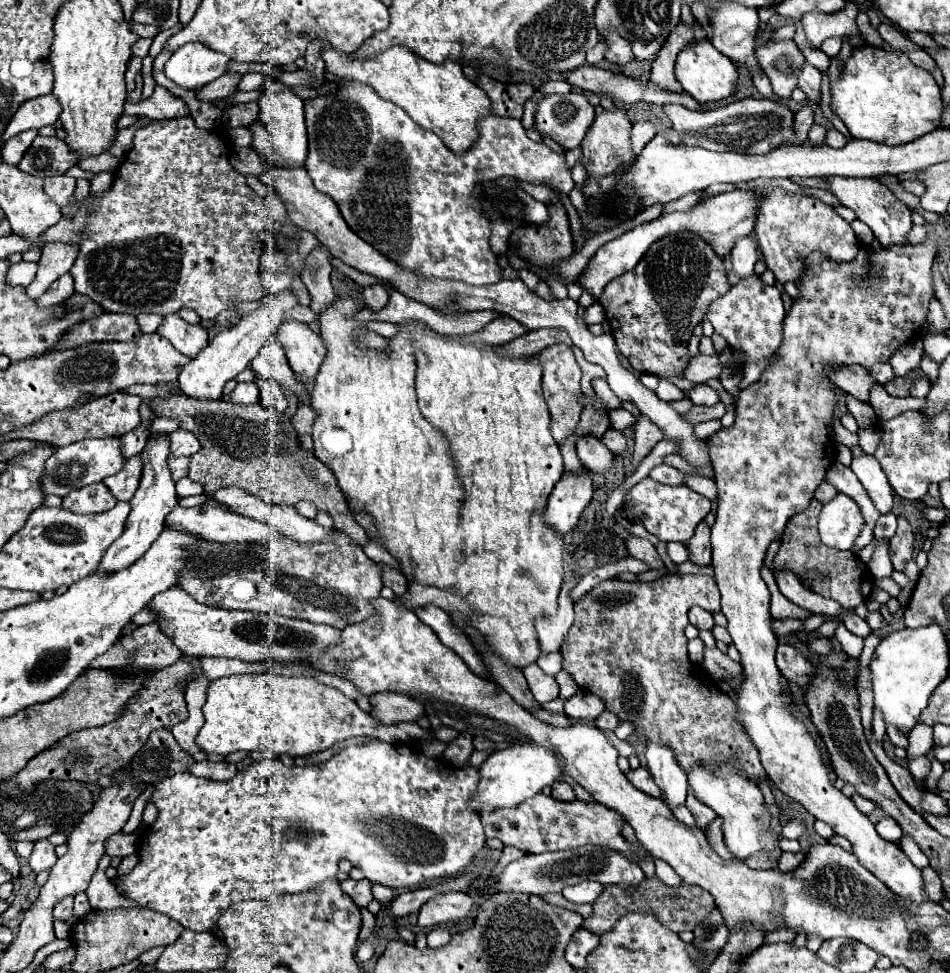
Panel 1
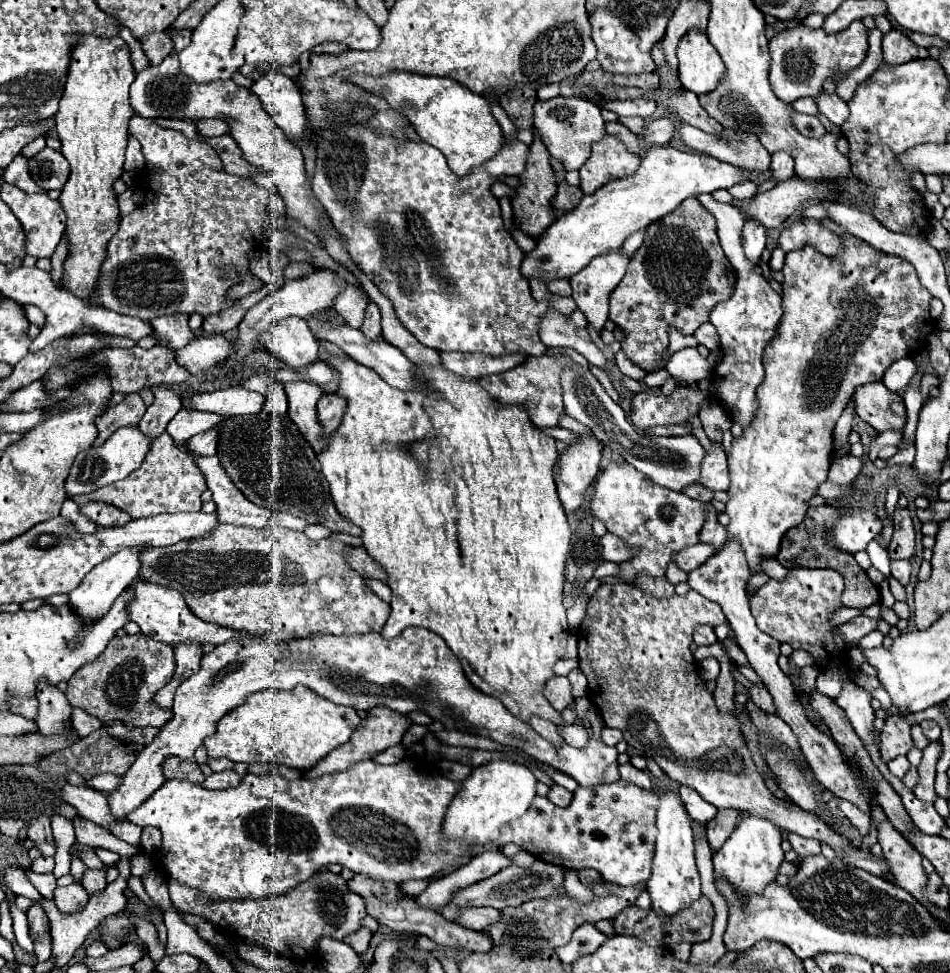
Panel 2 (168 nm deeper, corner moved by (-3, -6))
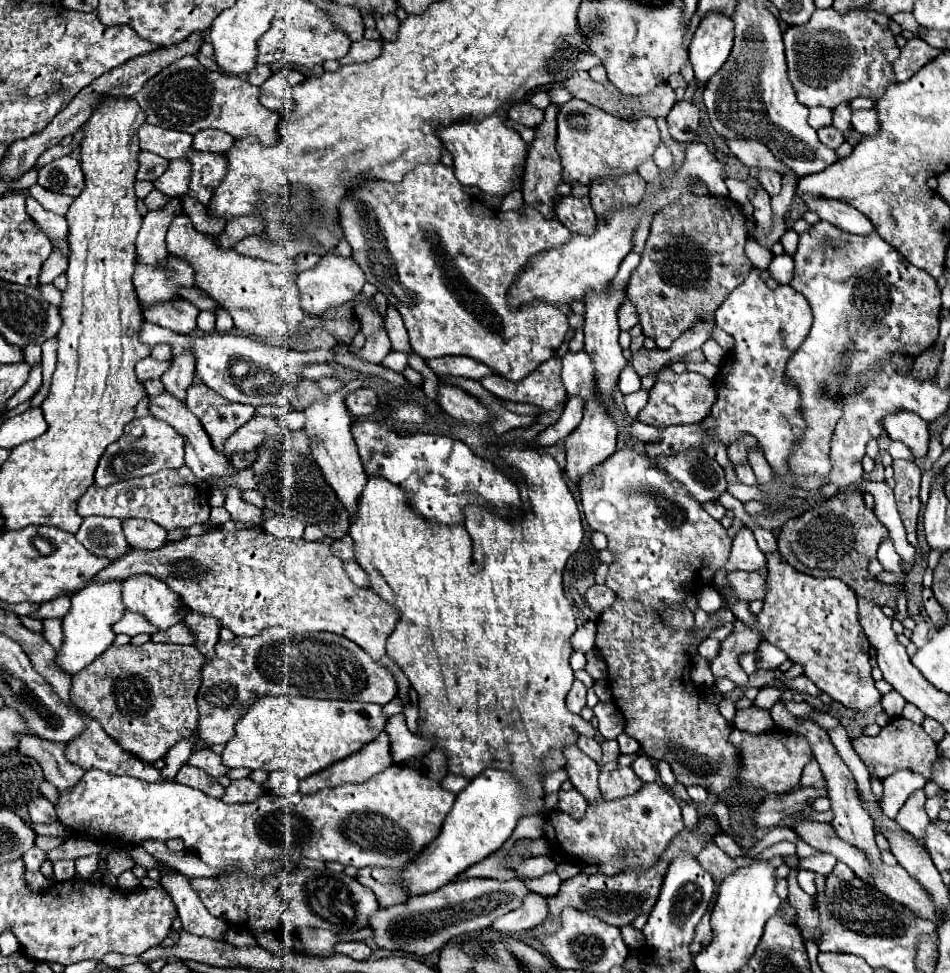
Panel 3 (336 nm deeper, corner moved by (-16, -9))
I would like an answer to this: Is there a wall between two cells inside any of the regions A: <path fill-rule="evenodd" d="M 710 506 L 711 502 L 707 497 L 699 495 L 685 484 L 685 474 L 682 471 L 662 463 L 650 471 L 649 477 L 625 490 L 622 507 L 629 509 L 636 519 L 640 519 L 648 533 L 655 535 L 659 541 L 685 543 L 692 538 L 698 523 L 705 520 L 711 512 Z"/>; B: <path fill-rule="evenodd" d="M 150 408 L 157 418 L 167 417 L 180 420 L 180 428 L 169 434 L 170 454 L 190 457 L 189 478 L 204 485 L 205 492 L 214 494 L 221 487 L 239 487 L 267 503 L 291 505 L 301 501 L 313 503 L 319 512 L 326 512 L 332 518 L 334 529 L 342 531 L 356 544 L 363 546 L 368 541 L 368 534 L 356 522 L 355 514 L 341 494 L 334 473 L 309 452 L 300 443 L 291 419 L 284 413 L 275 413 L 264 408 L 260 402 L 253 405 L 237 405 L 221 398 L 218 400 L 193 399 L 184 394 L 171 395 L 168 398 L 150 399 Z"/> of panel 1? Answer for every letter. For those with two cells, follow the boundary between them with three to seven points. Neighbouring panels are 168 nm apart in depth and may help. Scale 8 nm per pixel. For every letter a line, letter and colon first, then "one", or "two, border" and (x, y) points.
A: two, border (649, 475), (651, 478), (666, 484), (684, 484)
B: two, border (180, 428), (189, 430), (200, 443), (200, 450), (190, 457)

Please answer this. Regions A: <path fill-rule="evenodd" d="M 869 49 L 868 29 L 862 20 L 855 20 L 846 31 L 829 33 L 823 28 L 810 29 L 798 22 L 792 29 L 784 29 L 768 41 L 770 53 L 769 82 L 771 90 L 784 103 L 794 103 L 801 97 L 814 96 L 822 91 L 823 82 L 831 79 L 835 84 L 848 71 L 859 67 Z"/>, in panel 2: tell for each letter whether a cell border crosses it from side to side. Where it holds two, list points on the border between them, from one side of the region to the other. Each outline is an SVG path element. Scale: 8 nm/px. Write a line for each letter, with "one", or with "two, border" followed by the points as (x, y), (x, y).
A: one

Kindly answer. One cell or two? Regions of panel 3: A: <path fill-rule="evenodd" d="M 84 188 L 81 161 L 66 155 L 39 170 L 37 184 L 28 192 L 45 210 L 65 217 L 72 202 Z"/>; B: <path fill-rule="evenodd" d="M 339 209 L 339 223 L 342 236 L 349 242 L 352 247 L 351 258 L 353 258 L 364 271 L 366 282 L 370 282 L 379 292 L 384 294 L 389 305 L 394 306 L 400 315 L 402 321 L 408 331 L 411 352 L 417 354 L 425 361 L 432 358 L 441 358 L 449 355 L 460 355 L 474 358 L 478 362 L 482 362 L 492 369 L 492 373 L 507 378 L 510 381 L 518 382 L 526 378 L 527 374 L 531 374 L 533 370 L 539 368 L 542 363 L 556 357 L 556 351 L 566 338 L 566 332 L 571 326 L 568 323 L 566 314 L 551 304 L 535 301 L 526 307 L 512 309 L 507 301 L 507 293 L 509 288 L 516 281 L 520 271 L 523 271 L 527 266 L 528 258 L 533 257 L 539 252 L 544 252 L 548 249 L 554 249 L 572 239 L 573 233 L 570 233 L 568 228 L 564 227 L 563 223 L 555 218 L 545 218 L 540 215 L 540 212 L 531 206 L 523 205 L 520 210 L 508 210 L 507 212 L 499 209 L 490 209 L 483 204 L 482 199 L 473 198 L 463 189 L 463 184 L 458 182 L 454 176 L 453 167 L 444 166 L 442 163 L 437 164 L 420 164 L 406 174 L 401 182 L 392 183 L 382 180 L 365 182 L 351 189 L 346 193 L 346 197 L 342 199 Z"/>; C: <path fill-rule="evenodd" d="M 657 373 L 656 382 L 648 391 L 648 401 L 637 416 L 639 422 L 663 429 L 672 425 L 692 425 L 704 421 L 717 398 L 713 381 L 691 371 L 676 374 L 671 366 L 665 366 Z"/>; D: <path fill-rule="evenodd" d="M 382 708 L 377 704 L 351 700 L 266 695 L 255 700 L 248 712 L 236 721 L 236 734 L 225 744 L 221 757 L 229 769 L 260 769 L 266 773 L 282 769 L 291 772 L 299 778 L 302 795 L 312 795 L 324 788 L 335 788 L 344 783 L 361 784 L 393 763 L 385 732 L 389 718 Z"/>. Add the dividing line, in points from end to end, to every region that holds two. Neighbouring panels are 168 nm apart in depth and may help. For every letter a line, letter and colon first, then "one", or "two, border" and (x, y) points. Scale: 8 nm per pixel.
A: two, border (37, 184), (60, 194), (71, 195), (74, 198)
B: one
C: one
D: two, border (384, 731), (346, 757), (316, 773), (299, 779)

